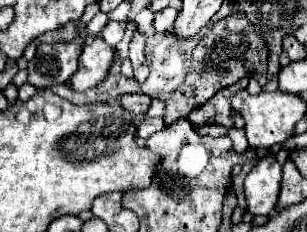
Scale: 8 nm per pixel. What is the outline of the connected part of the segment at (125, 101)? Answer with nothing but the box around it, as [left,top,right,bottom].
[119,94,151,114]

